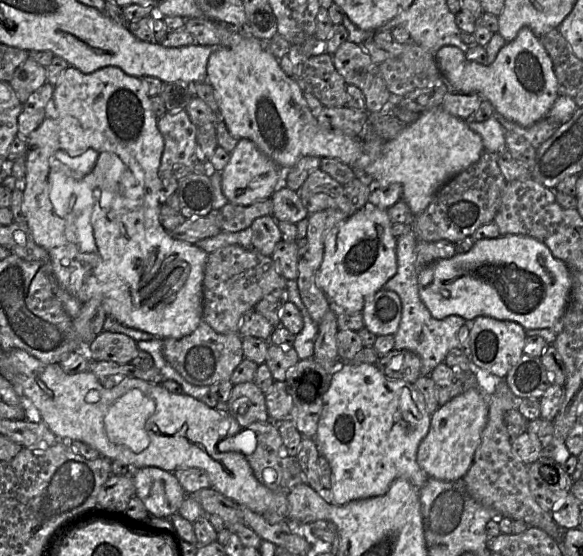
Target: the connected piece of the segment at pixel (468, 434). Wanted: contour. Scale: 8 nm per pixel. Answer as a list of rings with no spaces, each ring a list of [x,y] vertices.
[[[472,388],[440,406],[431,415],[430,430],[417,450],[417,463],[428,477],[444,481],[455,481],[464,477],[481,443],[488,412],[489,397],[480,389]]]

